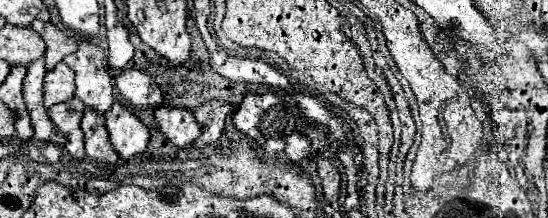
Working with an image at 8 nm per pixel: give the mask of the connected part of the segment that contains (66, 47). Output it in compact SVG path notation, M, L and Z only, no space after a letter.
M33 21L31 27L43 37L47 51L45 51L45 65L47 71L51 71L59 61L63 61L65 55L77 51L77 41L67 37L63 31L59 31L53 23L43 23L43 21Z

